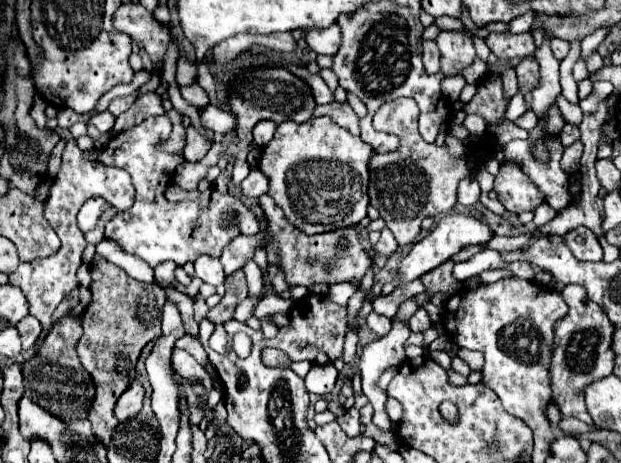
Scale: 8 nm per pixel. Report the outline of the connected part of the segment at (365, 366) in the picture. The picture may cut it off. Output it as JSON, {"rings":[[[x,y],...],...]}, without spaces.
{"rings":[[[393,322],[393,328],[389,334],[385,334],[379,340],[373,340],[363,346],[361,358],[359,358],[359,372],[363,378],[363,392],[369,398],[371,406],[375,408],[373,414],[373,424],[377,424],[381,430],[391,430],[393,422],[385,410],[387,404],[387,392],[377,386],[377,380],[381,374],[391,368],[391,366],[401,366],[405,360],[405,350],[403,342],[409,338],[411,330],[401,324]]]}

